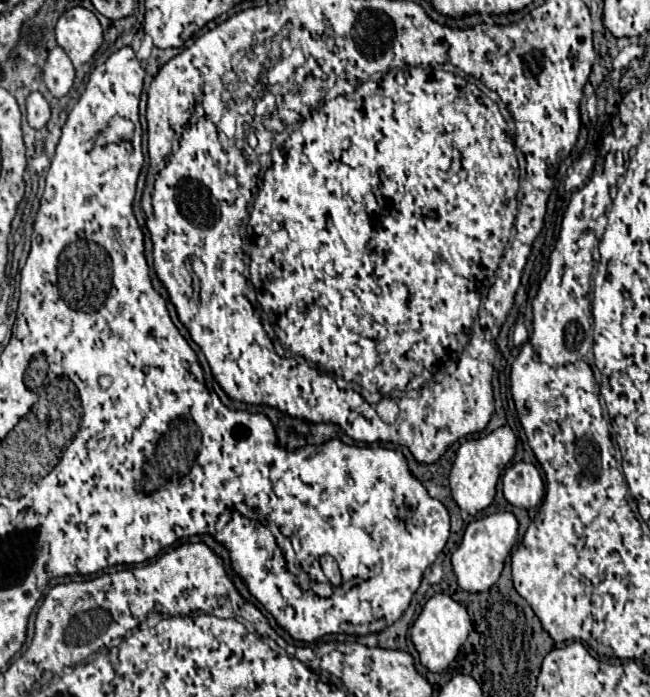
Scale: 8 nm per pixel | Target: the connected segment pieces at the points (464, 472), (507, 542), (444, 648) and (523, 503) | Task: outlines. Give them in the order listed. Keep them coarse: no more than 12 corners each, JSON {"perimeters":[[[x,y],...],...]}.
{"perimeters":[[[510,426],[456,450],[452,498],[474,516],[492,504],[516,452]],[[512,512],[470,522],[452,554],[466,592],[490,590],[518,540]],[[432,596],[410,629],[420,664],[446,670],[472,622],[462,604]],[[516,462],[504,476],[504,498],[532,508],[544,498],[534,464]]]}

